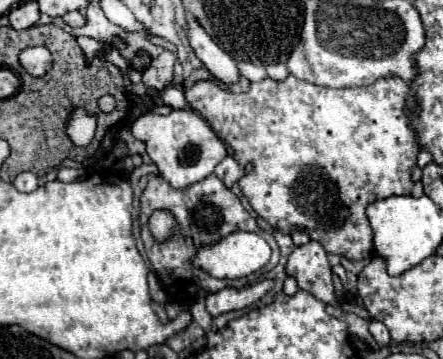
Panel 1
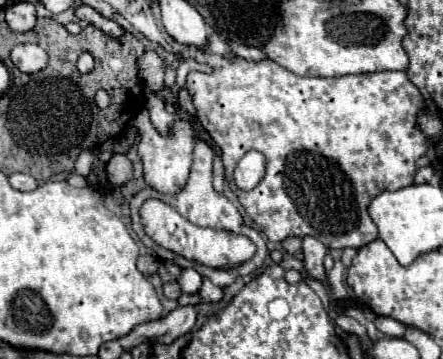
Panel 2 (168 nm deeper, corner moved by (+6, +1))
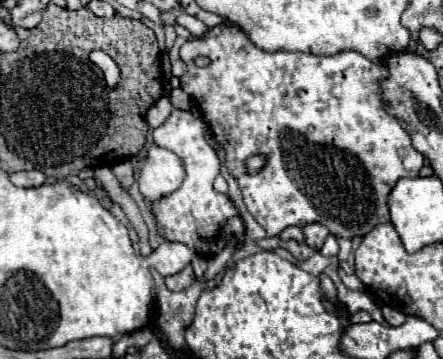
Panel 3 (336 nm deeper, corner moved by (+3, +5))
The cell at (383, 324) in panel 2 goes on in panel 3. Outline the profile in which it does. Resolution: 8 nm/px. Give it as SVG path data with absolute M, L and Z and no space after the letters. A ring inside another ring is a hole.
M382 307L382 313L390 325L402 325L406 321L406 315L394 307Z

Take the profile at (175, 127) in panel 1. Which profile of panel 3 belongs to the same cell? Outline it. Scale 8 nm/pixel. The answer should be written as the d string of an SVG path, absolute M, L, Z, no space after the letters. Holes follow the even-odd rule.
M152 145L138 177L140 193L144 195L144 199L158 201L174 193L182 181L184 181L184 167L178 155L158 145Z

